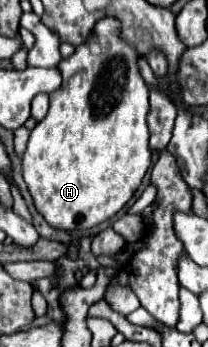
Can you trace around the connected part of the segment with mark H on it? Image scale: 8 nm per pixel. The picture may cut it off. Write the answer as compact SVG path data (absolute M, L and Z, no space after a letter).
M113 17L101 19L93 31L93 39L77 47L69 59L63 59L57 65L63 73L63 85L49 95L49 113L31 131L23 155L23 179L35 209L51 227L61 231L91 229L111 219L127 205L151 167L149 131L145 121L149 113L149 89L139 75L137 51L133 51L129 43L117 39L117 27L119 23Z

